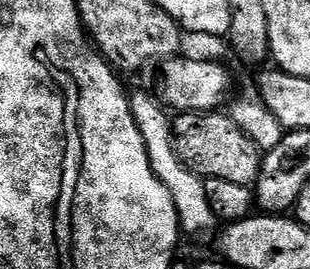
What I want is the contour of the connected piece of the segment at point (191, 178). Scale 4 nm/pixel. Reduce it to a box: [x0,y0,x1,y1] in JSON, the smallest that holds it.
[131,91,217,236]

